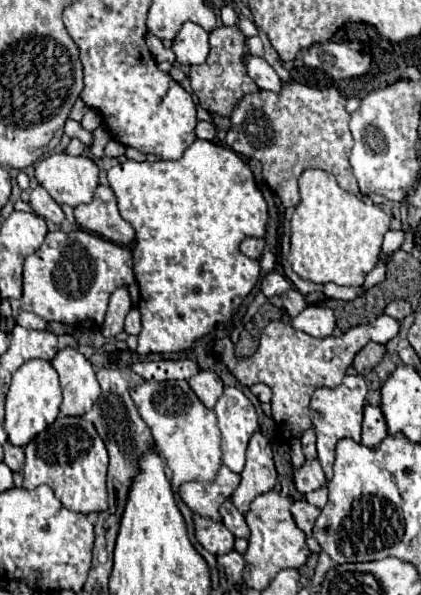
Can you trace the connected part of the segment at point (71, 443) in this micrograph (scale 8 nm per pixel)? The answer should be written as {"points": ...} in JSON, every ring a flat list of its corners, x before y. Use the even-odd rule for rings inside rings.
{"points":[[59,415,53,425,31,439,25,447,23,487,35,489,37,485,49,485,55,497,75,513,101,513,107,511,107,449,95,431,95,427,83,417]]}

